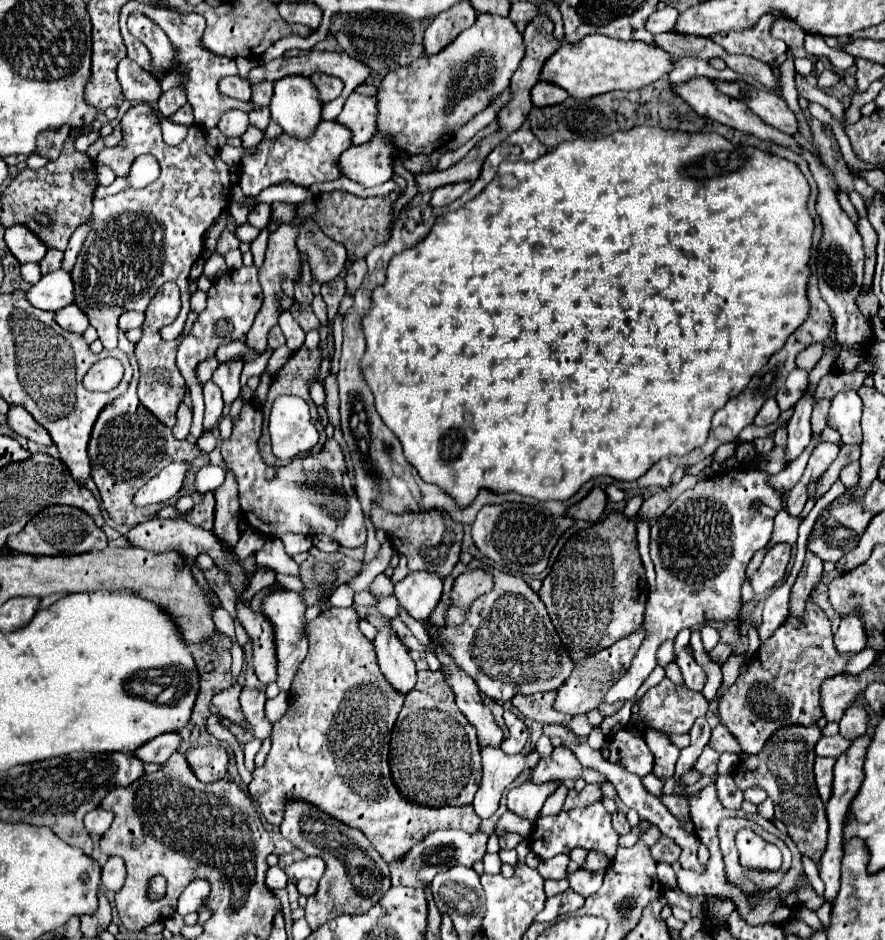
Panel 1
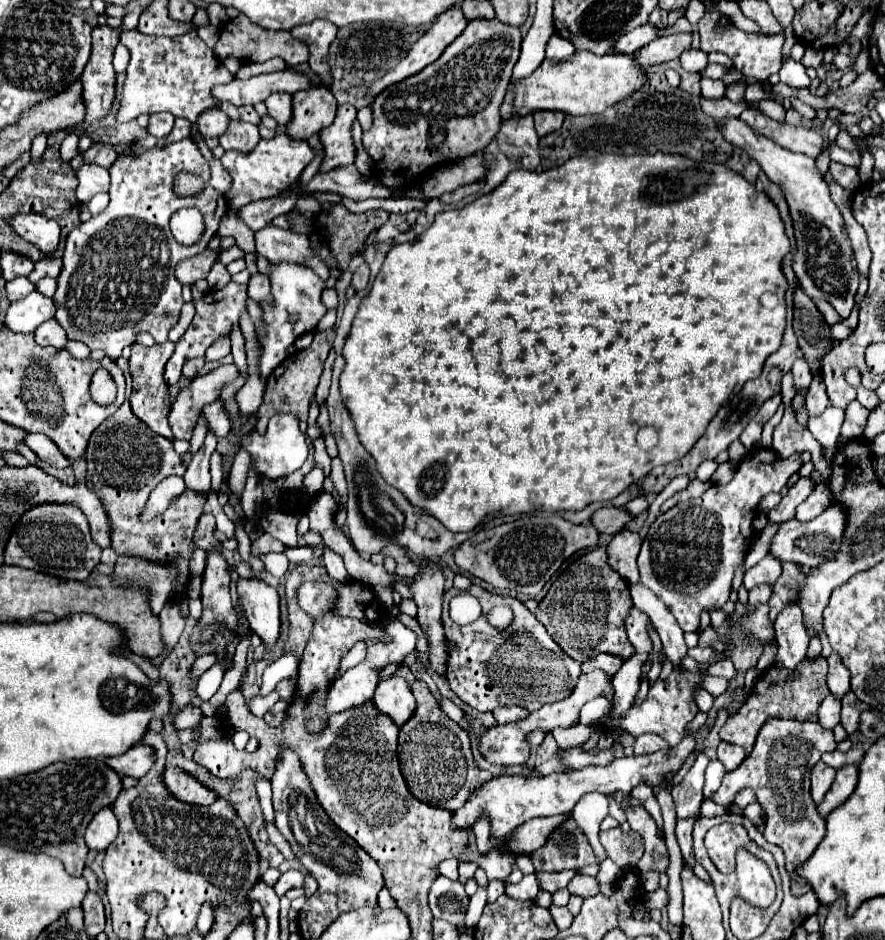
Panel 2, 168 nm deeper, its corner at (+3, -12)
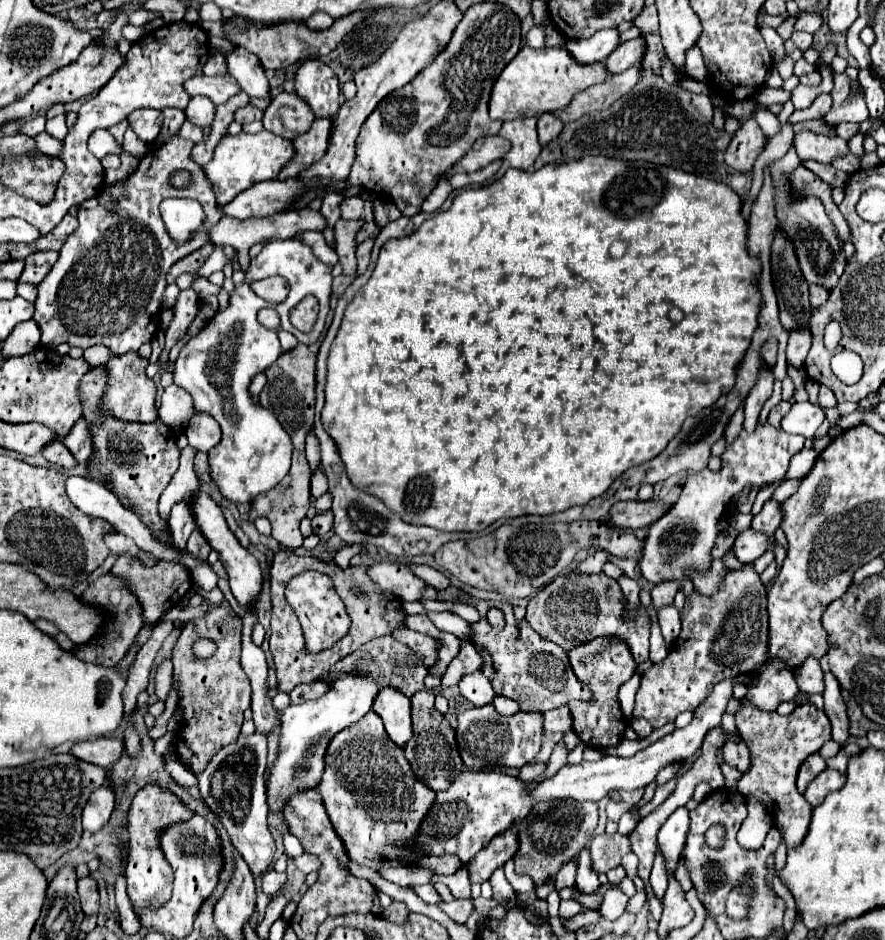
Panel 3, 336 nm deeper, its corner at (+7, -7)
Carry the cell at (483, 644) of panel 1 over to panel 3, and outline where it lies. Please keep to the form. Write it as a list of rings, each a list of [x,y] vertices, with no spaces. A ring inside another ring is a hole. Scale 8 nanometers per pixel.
[[[456,597],[456,601],[472,605],[480,613],[480,621],[470,623],[470,639],[478,655],[482,657],[482,673],[492,683],[496,695],[514,699],[522,711],[548,711],[566,705],[572,699],[590,699],[588,687],[578,681],[578,677],[570,667],[568,653],[556,643],[540,639],[540,635],[524,619],[518,621],[514,617],[510,603],[496,599],[478,599],[478,597],[470,599]],[[490,605],[496,605],[504,611],[506,615],[504,629],[490,629],[490,625],[486,623],[486,611],[490,609]]]

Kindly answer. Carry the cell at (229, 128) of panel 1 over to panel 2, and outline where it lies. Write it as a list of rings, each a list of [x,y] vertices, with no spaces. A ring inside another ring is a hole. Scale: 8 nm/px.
[[[220,106],[204,110],[198,116],[198,120],[196,120],[198,130],[200,130],[200,134],[204,138],[210,138],[210,136],[218,138],[218,136],[222,136],[226,132],[226,128],[228,128],[228,122],[230,122],[230,118],[220,110]]]

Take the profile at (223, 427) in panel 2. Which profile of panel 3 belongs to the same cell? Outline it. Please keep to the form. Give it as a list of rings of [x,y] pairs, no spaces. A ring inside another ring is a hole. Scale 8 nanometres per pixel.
[[[196,413],[190,419],[184,433],[188,437],[188,443],[202,453],[208,453],[214,445],[220,443],[220,437],[222,437],[216,419],[212,419],[210,415],[204,415],[204,413]]]

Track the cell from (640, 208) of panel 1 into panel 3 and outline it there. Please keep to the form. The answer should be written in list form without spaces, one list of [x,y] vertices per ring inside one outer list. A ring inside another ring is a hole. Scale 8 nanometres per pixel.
[[[586,155],[582,159],[572,159],[566,163],[550,163],[534,173],[510,169],[502,175],[502,179],[494,181],[488,187],[466,189],[466,191],[458,193],[448,211],[436,213],[432,219],[426,219],[422,223],[422,227],[418,231],[414,231],[412,235],[402,237],[402,239],[390,239],[384,243],[384,247],[380,249],[378,263],[376,263],[372,277],[356,293],[356,297],[344,311],[340,331],[332,343],[330,357],[328,357],[326,405],[322,411],[322,421],[324,421],[326,431],[332,435],[332,439],[336,441],[336,445],[340,449],[340,457],[346,465],[350,481],[356,487],[368,491],[370,495],[380,497],[404,521],[416,523],[416,525],[428,525],[428,527],[434,527],[440,531],[482,531],[498,519],[520,517],[520,515],[550,515],[550,513],[566,511],[574,505],[586,505],[590,499],[602,495],[612,485],[612,481],[616,477],[620,477],[626,469],[638,467],[638,465],[654,459],[656,455],[660,455],[668,447],[670,439],[674,439],[674,435],[678,435],[686,417],[698,415],[698,411],[702,411],[704,407],[710,407],[722,393],[726,393],[734,387],[736,371],[750,347],[754,331],[758,329],[758,315],[762,309],[762,293],[758,287],[758,275],[762,273],[762,265],[760,265],[760,259],[752,257],[748,251],[748,245],[746,245],[748,227],[750,227],[748,219],[742,215],[740,195],[724,183],[714,183],[712,179],[706,179],[700,175],[690,175],[690,173],[686,173],[682,169],[674,169],[674,167],[658,167],[656,163],[642,163],[642,161],[626,163],[620,159],[610,159],[610,157],[600,157],[600,155]],[[670,307],[678,307],[684,313],[684,319],[680,323],[670,321],[670,317],[668,317]]]

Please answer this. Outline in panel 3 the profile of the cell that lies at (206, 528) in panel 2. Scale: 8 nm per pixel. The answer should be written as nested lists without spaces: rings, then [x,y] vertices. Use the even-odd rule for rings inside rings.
[[[194,529],[192,535],[190,535],[190,539],[188,539],[186,551],[192,553],[192,555],[196,555],[196,557],[200,557],[200,559],[206,559],[208,553],[212,551],[212,547],[210,547],[210,543],[206,543],[206,537],[200,531]]]

